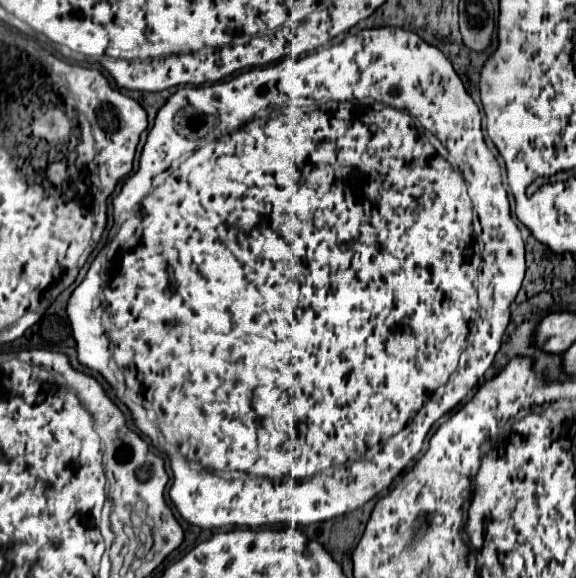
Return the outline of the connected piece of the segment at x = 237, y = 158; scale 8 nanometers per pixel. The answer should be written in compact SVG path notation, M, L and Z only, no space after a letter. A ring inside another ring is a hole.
M394 26L366 28L354 36L346 36L336 46L318 50L304 58L286 56L282 62L278 62L274 66L252 68L248 72L234 76L232 80L226 80L226 82L216 82L212 86L178 88L168 98L168 102L158 110L158 114L154 118L154 126L148 130L148 138L146 138L142 154L140 154L138 170L124 182L120 194L112 200L112 206L114 225L108 234L108 241L111 241L115 235L116 238L108 244L108 260L104 254L97 255L90 265L86 278L76 286L76 290L72 292L72 296L68 298L68 304L66 304L66 316L68 316L70 328L72 328L72 336L78 342L78 346L76 346L78 362L103 375L110 386L111 380L114 381L112 388L117 398L128 406L135 426L143 435L151 439L155 448L157 448L157 444L172 446L171 453L163 453L171 463L174 477L172 486L170 486L170 498L172 498L176 510L180 512L180 516L186 522L200 526L200 528L234 528L234 526L262 528L268 524L308 526L314 522L324 522L324 520L342 516L346 512L352 512L352 510L364 506L374 496L378 496L382 490L386 490L394 482L394 478L398 474L402 474L402 470L410 462L414 462L416 456L422 452L426 434L432 428L432 424L438 418L442 418L444 414L448 414L454 406L458 406L464 400L464 396L486 374L486 370L492 366L492 360L500 348L504 330L510 322L510 306L516 300L516 294L522 286L524 270L526 270L524 242L522 242L518 226L514 224L514 220L510 216L510 206L508 206L506 190L502 184L501 168L498 166L494 154L488 150L488 146L484 142L482 128L480 128L480 110L478 110L476 102L466 92L466 88L464 88L462 80L458 78L458 74L454 72L450 60L436 46L424 42L414 32L394 28ZM430 136L436 136L438 142L448 150L450 160L440 156L438 148L430 142ZM112 358L118 366L118 371L110 367Z

